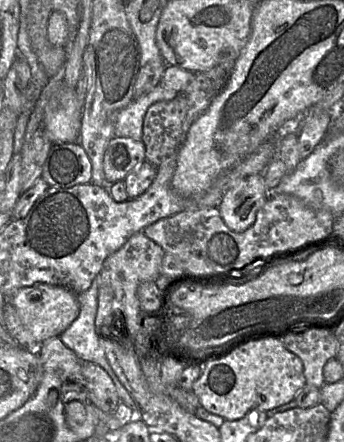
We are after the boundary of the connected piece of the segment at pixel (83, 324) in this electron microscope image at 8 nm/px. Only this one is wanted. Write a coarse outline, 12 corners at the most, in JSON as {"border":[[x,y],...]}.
{"border":[[100,273],[77,295],[79,313],[60,334],[82,360],[113,380],[121,402],[137,405],[107,361],[95,329]]}

